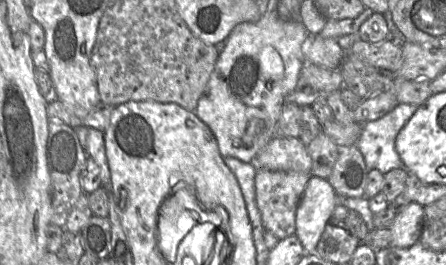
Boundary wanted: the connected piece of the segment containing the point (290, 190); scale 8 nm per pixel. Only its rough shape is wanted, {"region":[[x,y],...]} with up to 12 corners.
{"region":[[257,170],[262,224],[279,240],[295,234],[310,174]]}

